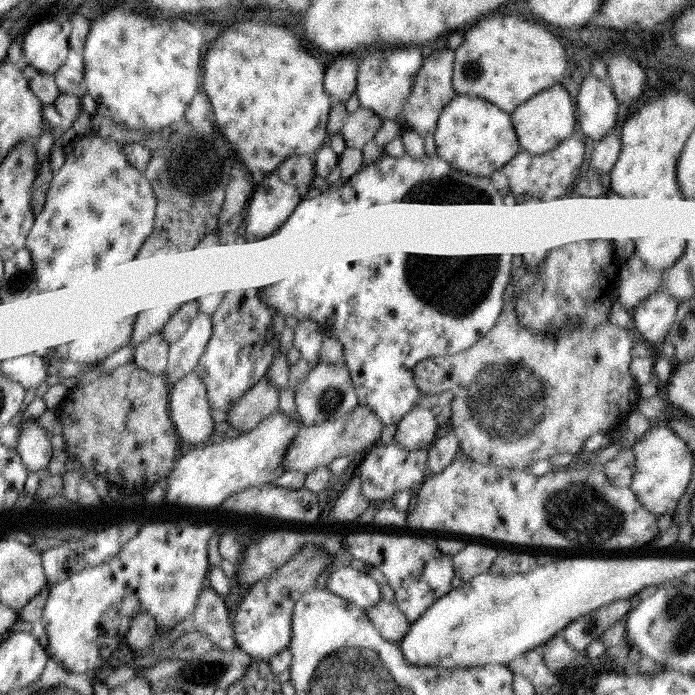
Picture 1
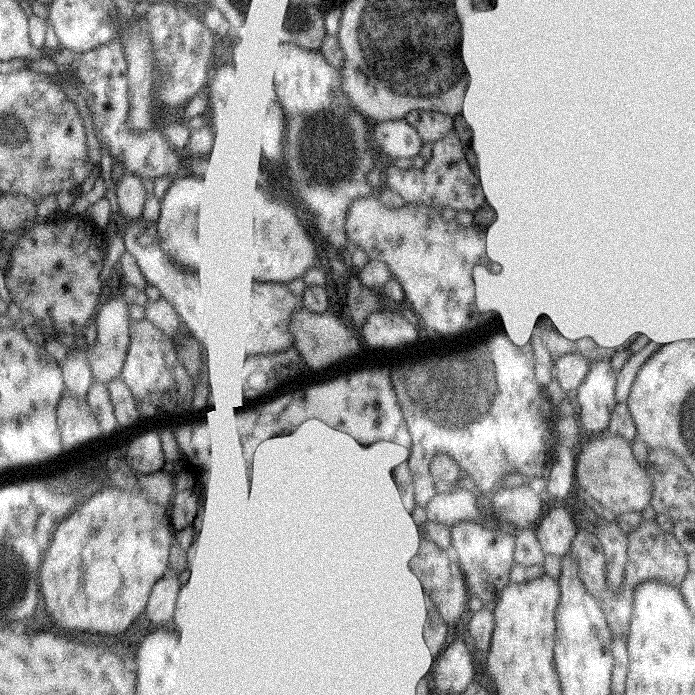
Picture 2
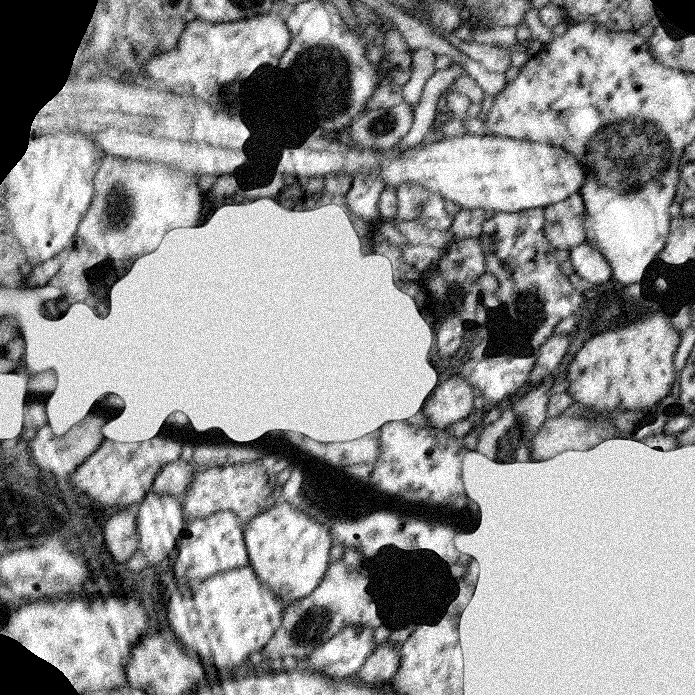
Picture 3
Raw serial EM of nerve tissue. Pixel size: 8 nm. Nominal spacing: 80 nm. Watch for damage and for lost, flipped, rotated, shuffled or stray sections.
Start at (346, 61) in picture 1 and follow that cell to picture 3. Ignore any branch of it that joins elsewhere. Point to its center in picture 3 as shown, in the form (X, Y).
(381, 663)

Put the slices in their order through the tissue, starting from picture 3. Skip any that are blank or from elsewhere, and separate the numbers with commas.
3, 1, 2

